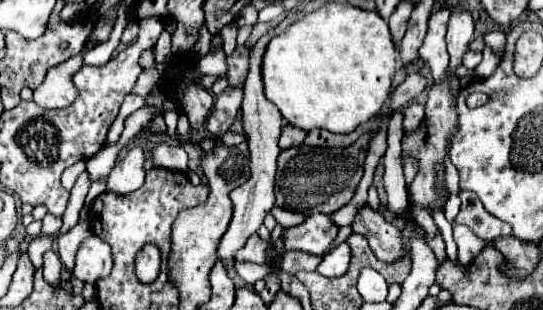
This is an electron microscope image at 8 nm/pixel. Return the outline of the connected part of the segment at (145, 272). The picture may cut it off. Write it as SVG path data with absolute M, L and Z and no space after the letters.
M146 244L138 254L136 254L136 278L144 284L150 284L158 278L160 274L160 262L162 262L162 254L158 250L156 244Z

